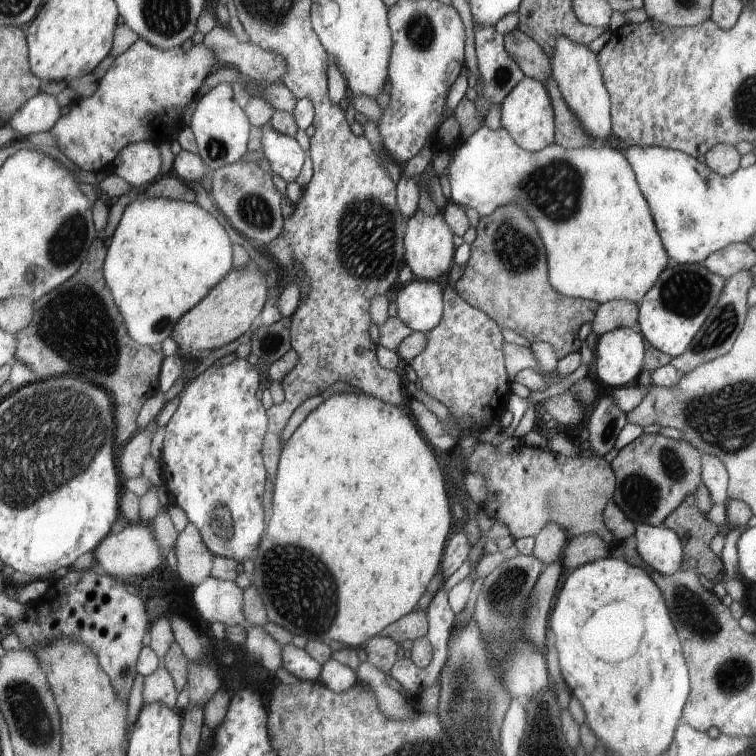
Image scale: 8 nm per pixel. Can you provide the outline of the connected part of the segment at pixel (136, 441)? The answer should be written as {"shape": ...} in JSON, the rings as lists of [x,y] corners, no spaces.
{"shape":[[[140,429],[126,446],[121,448],[118,458],[118,470],[122,470],[122,476],[126,479],[142,476],[144,458],[150,454],[150,444],[153,434],[146,429]]]}

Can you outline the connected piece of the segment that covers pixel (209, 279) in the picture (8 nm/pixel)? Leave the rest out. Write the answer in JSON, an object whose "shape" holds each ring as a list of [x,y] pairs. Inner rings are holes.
{"shape":[[[142,195],[126,206],[111,240],[104,265],[106,284],[110,286],[130,338],[140,346],[160,344],[167,339],[176,322],[207,297],[232,270],[232,244],[228,232],[197,203]]]}

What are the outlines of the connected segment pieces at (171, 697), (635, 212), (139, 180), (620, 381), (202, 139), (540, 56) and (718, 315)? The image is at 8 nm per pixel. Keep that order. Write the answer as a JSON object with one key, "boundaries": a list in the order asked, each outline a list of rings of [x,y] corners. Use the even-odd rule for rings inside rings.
{"boundaries":[[[[162,664],[152,674],[144,677],[142,691],[144,705],[162,702],[168,707],[175,706],[179,692],[174,686],[172,674]]],[[[481,126],[469,137],[459,137],[456,145],[452,146],[454,152],[450,152],[450,162],[446,173],[448,174],[450,186],[452,188],[451,201],[462,208],[472,208],[476,210],[480,217],[488,216],[494,213],[494,210],[500,206],[508,206],[509,204],[520,204],[530,218],[534,218],[534,224],[546,244],[546,250],[550,250],[550,282],[554,282],[554,290],[559,294],[570,298],[589,299],[598,303],[618,300],[630,300],[630,302],[641,303],[645,299],[645,295],[654,287],[654,282],[661,278],[661,275],[668,264],[669,254],[665,250],[662,243],[660,232],[653,220],[652,208],[649,207],[649,202],[642,194],[640,184],[637,182],[636,172],[630,166],[629,160],[625,158],[625,154],[616,149],[610,148],[602,143],[590,145],[582,145],[579,148],[566,149],[554,143],[553,146],[546,146],[546,149],[539,152],[530,153],[528,150],[523,150],[518,146],[513,136],[508,130],[503,127],[498,130],[492,130],[488,126]]],[[[135,142],[125,146],[114,164],[115,175],[126,180],[132,187],[140,187],[158,176],[160,150],[152,142]]],[[[619,327],[597,338],[596,376],[608,387],[623,387],[634,380],[644,362],[644,340],[636,329]]],[[[218,84],[210,92],[206,92],[198,102],[192,114],[190,130],[194,134],[198,148],[198,156],[209,172],[221,169],[239,161],[247,152],[250,133],[250,122],[246,112],[235,102],[231,84]]],[[[516,28],[504,36],[504,46],[525,77],[537,79],[540,83],[549,81],[553,75],[552,60],[540,44]]],[[[740,270],[732,276],[726,277],[725,289],[722,290],[721,298],[718,298],[718,302],[714,304],[714,308],[710,310],[708,318],[704,320],[704,324],[700,326],[700,330],[696,332],[696,335],[689,344],[689,348],[685,350],[680,356],[672,358],[671,362],[677,369],[683,374],[692,372],[694,368],[702,363],[713,361],[715,358],[721,357],[730,352],[736,344],[737,338],[741,335],[741,331],[744,329],[744,320],[746,319],[746,310],[748,310],[748,304],[746,304],[746,294],[748,290],[752,289],[752,273],[750,270]]]]}

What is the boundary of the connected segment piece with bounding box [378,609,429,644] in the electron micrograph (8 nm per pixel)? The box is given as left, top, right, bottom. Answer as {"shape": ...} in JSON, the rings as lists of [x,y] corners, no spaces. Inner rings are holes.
{"shape":[[[419,609],[406,614],[405,617],[394,622],[393,625],[385,628],[378,635],[402,644],[407,639],[416,641],[418,638],[425,637],[428,633],[429,618],[427,612]]]}

